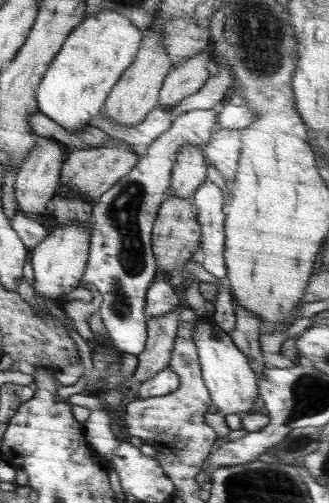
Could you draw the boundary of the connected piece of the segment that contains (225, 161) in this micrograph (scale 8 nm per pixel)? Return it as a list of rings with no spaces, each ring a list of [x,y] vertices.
[[[218,129],[205,145],[204,155],[225,181],[233,181],[241,154],[241,129]]]

